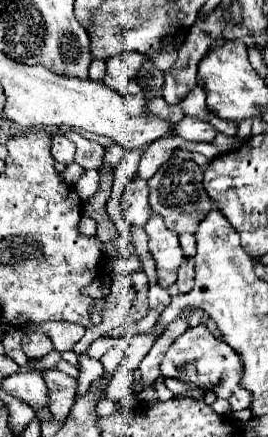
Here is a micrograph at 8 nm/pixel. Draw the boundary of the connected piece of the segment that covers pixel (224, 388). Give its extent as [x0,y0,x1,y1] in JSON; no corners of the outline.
[160,325,252,411]

